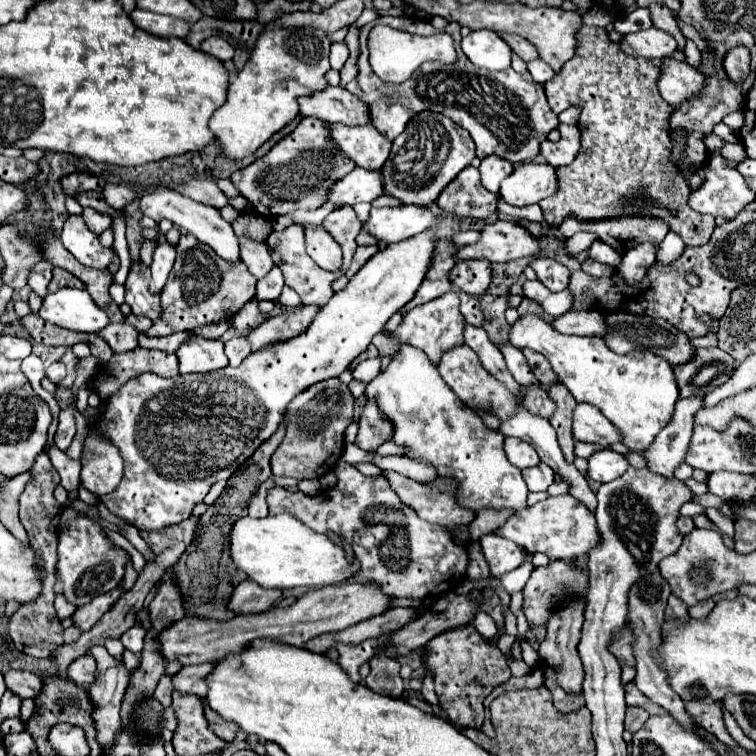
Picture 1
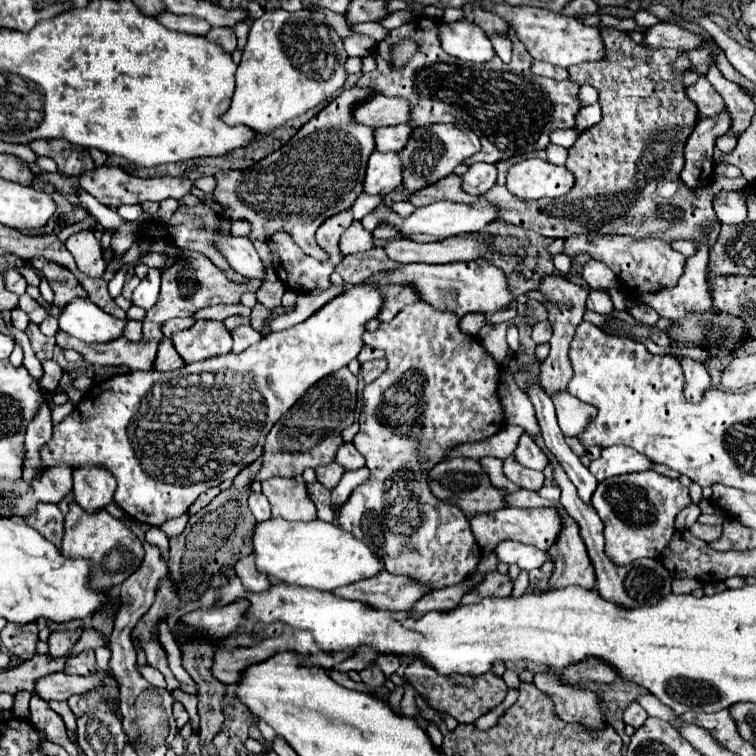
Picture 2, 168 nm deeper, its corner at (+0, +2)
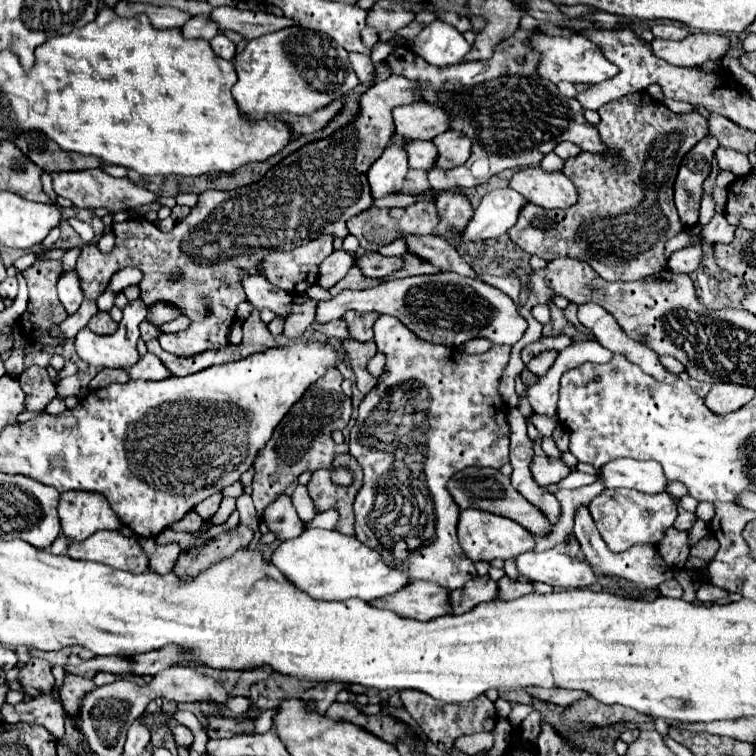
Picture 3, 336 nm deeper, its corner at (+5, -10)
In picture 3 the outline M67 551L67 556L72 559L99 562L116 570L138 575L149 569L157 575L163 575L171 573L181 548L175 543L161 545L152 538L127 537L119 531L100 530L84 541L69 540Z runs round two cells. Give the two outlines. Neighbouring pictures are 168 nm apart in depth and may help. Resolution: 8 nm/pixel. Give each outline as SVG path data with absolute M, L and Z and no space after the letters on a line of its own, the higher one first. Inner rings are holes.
M100 530L84 541L69 540L67 556L76 560L99 562L116 570L138 575L148 569L149 561L137 539L137 536L127 537L119 531Z
M139 537L137 541L148 557L149 571L155 572L157 575L171 573L178 555L181 553L181 548L178 545L175 543L161 545L152 538L142 537Z

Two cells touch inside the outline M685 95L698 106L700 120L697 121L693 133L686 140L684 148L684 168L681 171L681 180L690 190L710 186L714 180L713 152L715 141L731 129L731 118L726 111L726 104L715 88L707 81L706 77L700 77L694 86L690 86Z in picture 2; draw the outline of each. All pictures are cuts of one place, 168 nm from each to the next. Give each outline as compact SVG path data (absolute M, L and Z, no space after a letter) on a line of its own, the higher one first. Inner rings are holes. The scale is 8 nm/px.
M700 77L694 86L686 90L685 95L698 106L700 117L718 116L718 113L726 111L725 102L706 77Z
M727 111L718 116L700 117L693 133L686 140L684 168L681 180L690 190L710 186L714 180L713 152L715 141L731 129L731 118Z

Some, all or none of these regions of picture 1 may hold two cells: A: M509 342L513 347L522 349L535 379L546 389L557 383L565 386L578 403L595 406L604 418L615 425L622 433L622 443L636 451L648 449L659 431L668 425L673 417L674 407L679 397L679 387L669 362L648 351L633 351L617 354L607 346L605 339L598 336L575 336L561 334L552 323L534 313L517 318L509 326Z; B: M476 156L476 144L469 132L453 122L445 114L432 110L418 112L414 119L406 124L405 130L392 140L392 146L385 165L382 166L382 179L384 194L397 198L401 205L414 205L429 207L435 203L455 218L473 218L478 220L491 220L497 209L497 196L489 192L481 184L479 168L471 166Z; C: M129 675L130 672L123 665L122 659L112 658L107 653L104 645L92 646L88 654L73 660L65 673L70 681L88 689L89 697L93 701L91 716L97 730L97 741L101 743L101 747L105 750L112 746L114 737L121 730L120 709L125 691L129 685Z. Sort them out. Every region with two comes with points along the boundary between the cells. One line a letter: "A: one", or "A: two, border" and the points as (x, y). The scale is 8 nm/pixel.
A: two, border (522, 349), (530, 348), (540, 353), (548, 361), (558, 382)
B: two, border (469, 165), (440, 192), (436, 201)
C: two, border (88, 654), (95, 661), (96, 675), (87, 688)

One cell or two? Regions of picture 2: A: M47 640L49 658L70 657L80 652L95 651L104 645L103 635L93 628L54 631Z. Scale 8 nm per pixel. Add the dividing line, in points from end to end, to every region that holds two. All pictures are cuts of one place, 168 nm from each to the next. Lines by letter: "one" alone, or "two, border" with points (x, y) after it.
A: two, border (84, 629), (72, 646), (69, 652), (70, 655)

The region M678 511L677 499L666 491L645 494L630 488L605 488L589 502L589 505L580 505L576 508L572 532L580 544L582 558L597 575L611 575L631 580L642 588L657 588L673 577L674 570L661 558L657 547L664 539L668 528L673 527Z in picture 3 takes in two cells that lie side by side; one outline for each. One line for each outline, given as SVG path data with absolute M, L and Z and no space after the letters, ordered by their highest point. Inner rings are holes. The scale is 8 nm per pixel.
M605 488L589 502L587 508L596 523L600 537L614 554L624 553L640 544L659 547L665 532L673 527L679 511L677 499L666 491L645 494L630 488Z
M580 505L576 508L572 532L574 532L573 535L580 544L582 558L589 563L597 575L611 575L631 580L642 588L657 588L657 586L673 577L674 570L661 558L657 547L640 544L621 554L614 554L609 551L608 546L600 537L587 505Z

